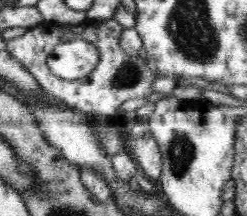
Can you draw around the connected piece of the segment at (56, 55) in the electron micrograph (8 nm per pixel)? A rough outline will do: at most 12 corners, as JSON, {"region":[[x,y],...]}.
{"region":[[90,41],[57,44],[47,65],[64,81],[89,76],[100,58]]}

